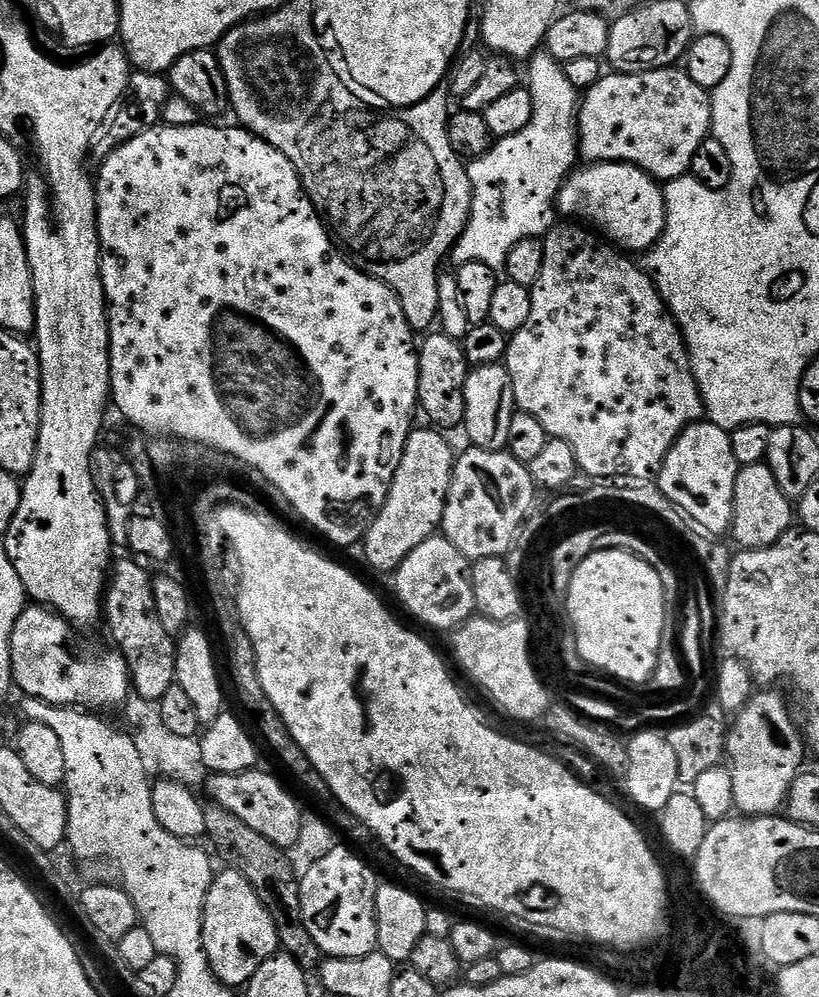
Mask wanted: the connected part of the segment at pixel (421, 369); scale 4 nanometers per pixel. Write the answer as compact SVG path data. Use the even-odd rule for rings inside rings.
M443 330L433 331L418 344L418 401L419 411L429 425L440 430L459 429L466 418L466 378L470 365L464 345L450 338Z

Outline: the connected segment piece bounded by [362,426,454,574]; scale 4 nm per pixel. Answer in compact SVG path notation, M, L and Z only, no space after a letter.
M432 426L413 427L411 434L406 438L406 446L402 450L402 462L398 462L398 470L392 479L388 497L380 512L372 519L368 532L364 535L362 549L368 564L380 572L395 573L396 567L414 550L414 546L422 546L426 538L437 535L441 531L440 523L446 510L446 498L450 490L450 478L454 463L454 451L448 445L448 440L443 431Z

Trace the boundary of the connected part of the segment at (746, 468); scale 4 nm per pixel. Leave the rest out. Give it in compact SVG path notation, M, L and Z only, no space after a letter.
M767 463L743 465L734 482L734 510L730 529L730 536L740 543L739 547L747 550L770 546L778 542L778 538L782 538L782 534L786 534L793 524L793 501L782 494L782 486L778 486L778 478L774 478Z

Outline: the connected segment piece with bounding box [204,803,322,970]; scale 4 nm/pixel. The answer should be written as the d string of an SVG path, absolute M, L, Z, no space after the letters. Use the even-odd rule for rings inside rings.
M209 803L204 809L206 814L206 830L204 835L207 843L216 847L216 852L225 861L227 867L233 868L258 894L258 898L266 906L270 918L274 918L274 926L278 930L280 947L287 955L292 956L306 970L317 967L322 953L318 942L310 938L310 930L306 930L306 922L302 918L302 898L300 897L300 876L288 861L285 849L274 846L262 834L250 830L242 818L234 818L230 810L222 810L222 806Z

